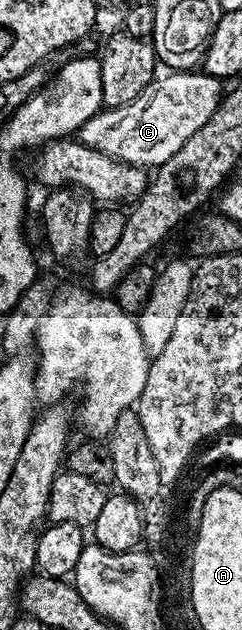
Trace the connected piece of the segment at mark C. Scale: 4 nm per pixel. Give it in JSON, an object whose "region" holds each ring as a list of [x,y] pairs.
{"region":[[[172,71],[157,76],[142,94],[118,108],[105,108],[78,130],[78,139],[94,150],[119,161],[156,169],[198,131],[217,110],[222,97],[221,80],[203,71]]]}

